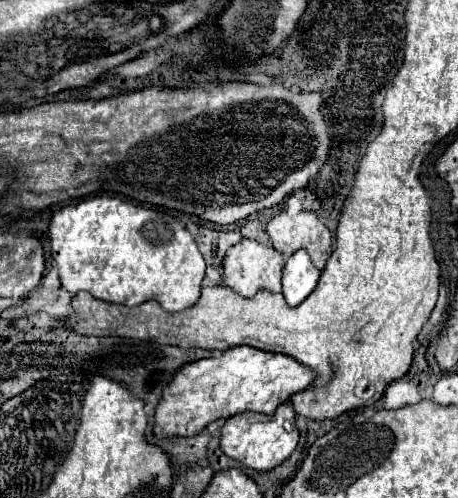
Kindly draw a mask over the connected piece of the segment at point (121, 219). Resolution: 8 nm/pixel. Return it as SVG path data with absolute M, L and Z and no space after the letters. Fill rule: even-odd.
M94 195L53 213L49 243L61 283L71 295L89 291L97 299L127 307L155 299L171 313L195 305L201 295L205 259L193 235L169 213L133 205L119 196Z

